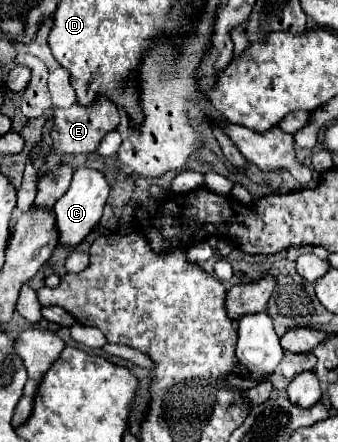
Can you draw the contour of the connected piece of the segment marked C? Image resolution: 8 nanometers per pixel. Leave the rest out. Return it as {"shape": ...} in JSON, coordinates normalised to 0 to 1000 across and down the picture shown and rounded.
{"shape":[[[231,380],[213,398],[213,416],[201,434],[160,462],[166,484],[166,516],[172,516],[172,552],[178,557],[225,557],[254,543],[254,534],[284,516],[284,507],[302,493],[302,471],[314,462],[325,421],[302,389],[266,385],[266,380]]]}

